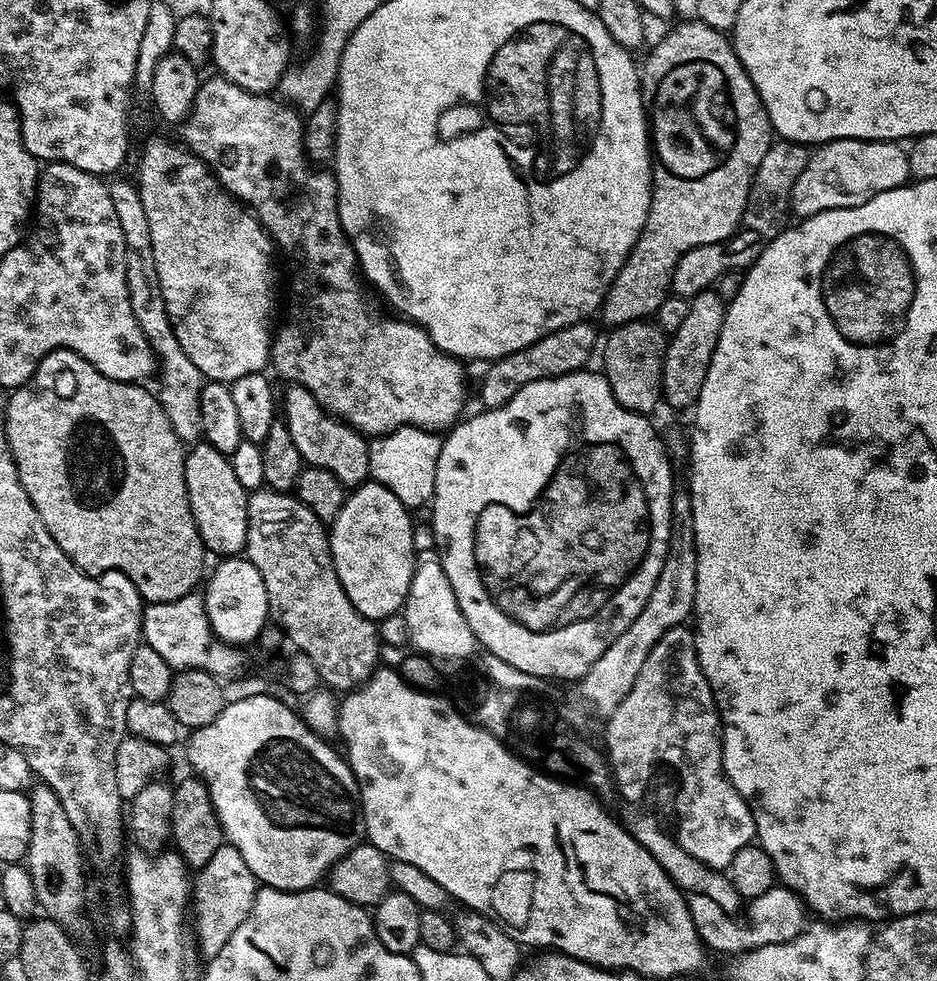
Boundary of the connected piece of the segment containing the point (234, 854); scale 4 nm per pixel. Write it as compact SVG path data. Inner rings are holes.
M225 843L210 857L206 866L198 869L194 883L190 888L190 912L194 917L194 943L199 955L210 961L230 942L230 934L246 922L250 910L254 906L254 898L258 891L256 875L246 866L242 854L234 850L234 846Z

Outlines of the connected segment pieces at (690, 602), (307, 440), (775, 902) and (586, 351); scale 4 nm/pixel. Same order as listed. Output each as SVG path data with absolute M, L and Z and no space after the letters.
M673 491L672 494L672 537L668 543L668 553L662 562L662 570L658 574L658 582L654 582L654 590L650 598L646 598L646 606L626 626L622 635L612 641L606 651L601 654L593 668L588 672L588 684L592 688L612 688L608 692L608 700L604 700L604 718L614 714L618 702L626 698L638 670L642 670L642 662L650 658L650 650L669 632L671 628L679 628L684 619L693 615L696 606L696 587L698 586L698 554L694 538L694 518L692 517L692 497L687 491Z
M299 386L289 389L289 392L282 396L282 419L290 430L290 438L294 438L294 446L298 446L301 461L314 468L330 470L330 474L334 474L334 478L338 478L345 486L365 483L371 470L369 441L355 428L326 411L318 398L310 394L310 390Z
M777 886L771 892L762 894L758 898L754 898L747 905L748 920L739 920L739 915L732 915L722 910L713 898L708 898L706 894L694 892L687 897L688 909L690 910L690 918L694 922L694 930L698 930L700 941L705 946L705 949L716 952L725 952L729 958L735 958L742 952L753 952L755 948L762 946L770 946L771 944L789 944L798 933L804 931L806 927L806 919L804 920L804 912L806 913L806 905L800 899L800 895L792 892L790 889L783 886Z
M581 322L579 324L571 324L562 330L554 330L550 334L546 334L538 342L534 342L530 346L526 346L522 350L514 350L514 354L506 354L501 360L493 360L487 365L488 368L484 372L484 377L480 380L480 400L485 409L501 408L506 402L510 402L510 398L514 394L518 394L518 390L522 390L522 386L526 386L530 382L538 382L545 380L551 376L561 376L562 374L570 374L571 372L579 372L585 367L584 364L592 356L592 351L598 348L598 340L596 344L596 328L592 322Z

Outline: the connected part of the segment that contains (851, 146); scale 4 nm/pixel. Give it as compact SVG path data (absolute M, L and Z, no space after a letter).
M830 140L809 155L802 174L798 174L798 182L794 182L790 208L793 213L797 212L797 217L807 218L826 210L862 206L862 202L886 190L903 188L911 176L908 153L899 143L891 140Z

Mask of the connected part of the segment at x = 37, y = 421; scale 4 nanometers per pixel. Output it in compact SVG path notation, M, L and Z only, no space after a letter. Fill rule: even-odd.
M59 348L56 352L46 354L41 358L32 377L9 395L12 397L9 398L8 405L4 408L2 431L8 439L8 450L12 453L12 461L18 470L18 478L22 482L34 510L38 510L38 518L42 518L42 526L46 526L50 538L54 538L54 542L58 542L62 554L70 557L89 576L100 578L103 577L103 572L124 576L136 587L141 601L148 604L161 604L182 598L201 583L202 577L205 575L206 549L198 534L194 514L190 510L190 498L184 477L185 445L178 438L178 434L174 434L174 426L170 426L170 418L166 418L159 399L153 393L151 396L144 387L145 385L140 382L106 378L106 374L94 370L94 366L90 362L86 362L86 358L82 358L68 348Z

